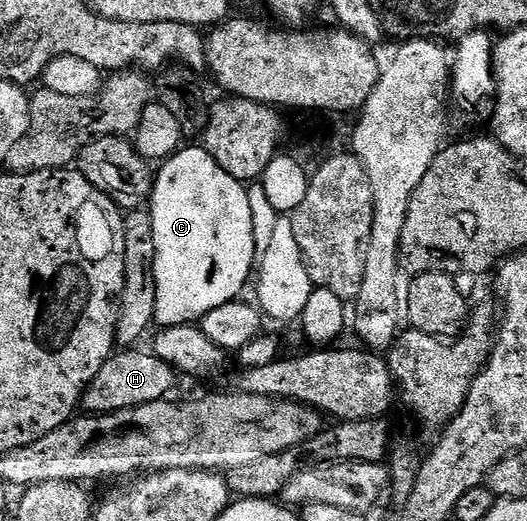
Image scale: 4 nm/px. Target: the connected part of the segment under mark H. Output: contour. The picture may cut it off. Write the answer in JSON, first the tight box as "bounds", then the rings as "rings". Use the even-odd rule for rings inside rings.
{"bounds":[80,348,176,415],"rings":[[[122,348],[110,355],[110,359],[96,372],[96,376],[82,393],[80,406],[87,415],[115,414],[140,404],[163,401],[174,386],[176,372],[164,360],[152,352],[146,354],[142,348]],[[86,409],[86,410],[85,410]]]}

